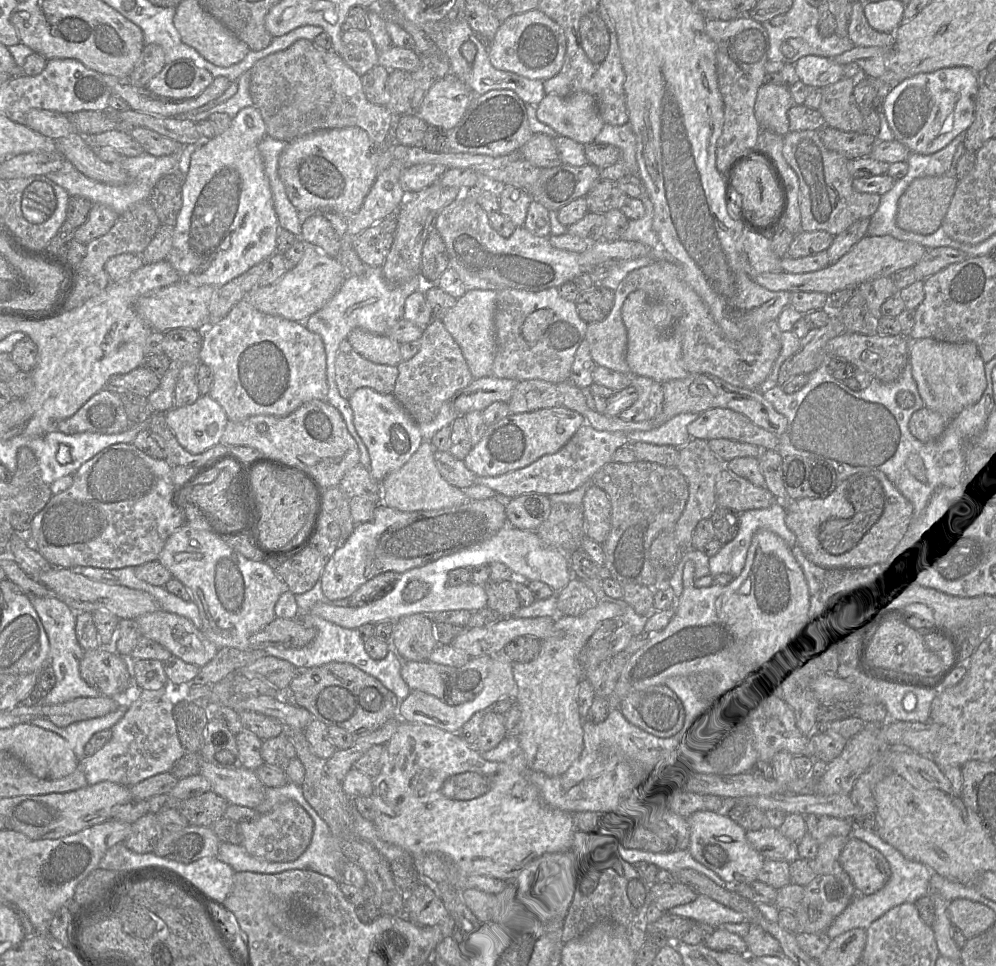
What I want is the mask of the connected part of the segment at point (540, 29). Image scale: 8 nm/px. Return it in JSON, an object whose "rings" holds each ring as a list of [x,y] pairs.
{"rings":[[[539,9],[513,15],[502,22],[489,46],[489,59],[496,69],[541,81],[559,73],[565,53],[566,37],[562,28]]]}

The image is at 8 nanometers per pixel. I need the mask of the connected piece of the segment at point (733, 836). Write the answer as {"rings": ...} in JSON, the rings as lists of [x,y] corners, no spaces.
{"rings":[[[697,811],[686,817],[689,826],[688,851],[693,858],[712,870],[726,885],[757,880],[764,858],[747,841],[746,832],[724,812]]]}

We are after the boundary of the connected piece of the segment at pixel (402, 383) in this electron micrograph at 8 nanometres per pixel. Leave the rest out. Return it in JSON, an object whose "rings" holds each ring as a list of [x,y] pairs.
{"rings":[[[432,318],[419,340],[421,346],[417,354],[397,365],[398,377],[392,394],[415,422],[424,424],[431,422],[442,405],[450,402],[450,399],[467,387],[474,378],[460,346],[441,319]]]}

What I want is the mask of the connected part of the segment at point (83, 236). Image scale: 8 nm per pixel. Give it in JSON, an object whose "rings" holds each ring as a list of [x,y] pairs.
{"rings":[[[93,204],[88,219],[76,228],[74,239],[88,244],[90,241],[105,235],[116,223],[119,215],[110,207]]]}

